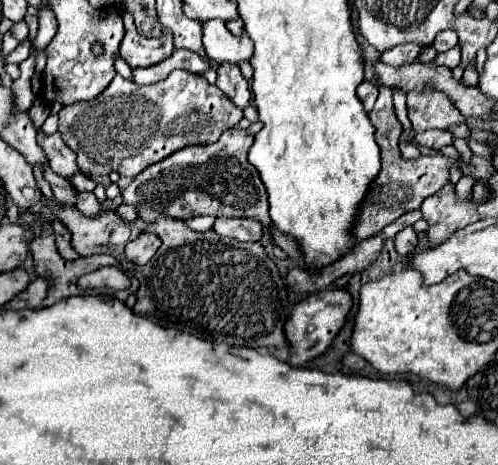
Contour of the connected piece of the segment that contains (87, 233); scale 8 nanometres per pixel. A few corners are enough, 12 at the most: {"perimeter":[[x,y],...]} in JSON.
{"perimeter":[[49,204],[69,228],[79,256],[123,256],[125,244],[111,244],[121,218],[103,212],[97,218],[77,208]]}

